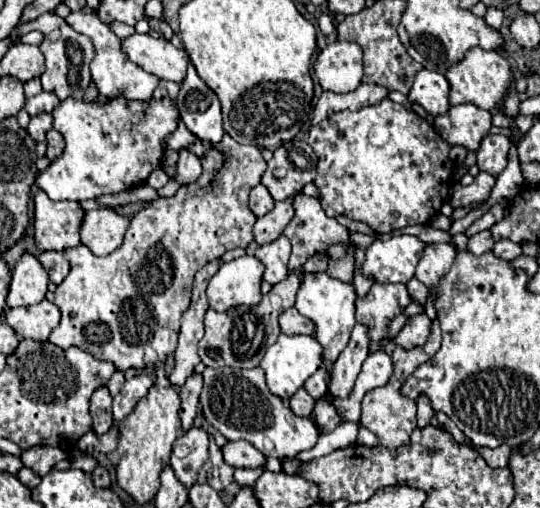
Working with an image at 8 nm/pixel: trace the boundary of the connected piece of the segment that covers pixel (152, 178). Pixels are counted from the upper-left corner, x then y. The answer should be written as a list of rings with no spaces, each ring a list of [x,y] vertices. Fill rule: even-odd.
[[[159,168],[151,173],[146,184],[153,187],[155,190],[159,190],[169,181],[169,179],[170,178],[165,171],[162,168]]]

